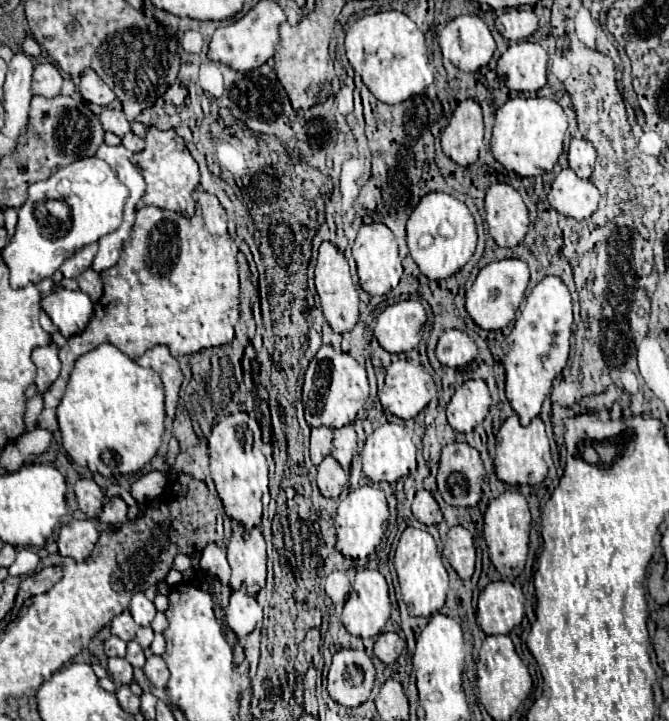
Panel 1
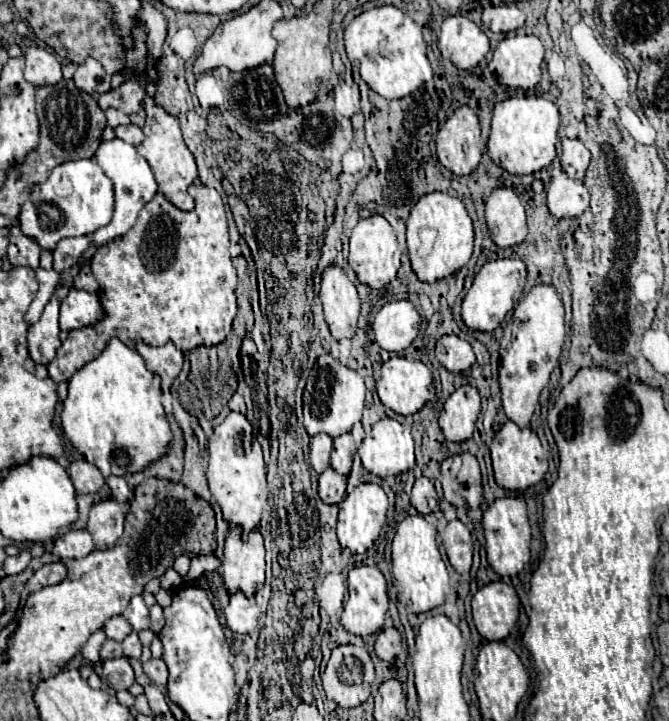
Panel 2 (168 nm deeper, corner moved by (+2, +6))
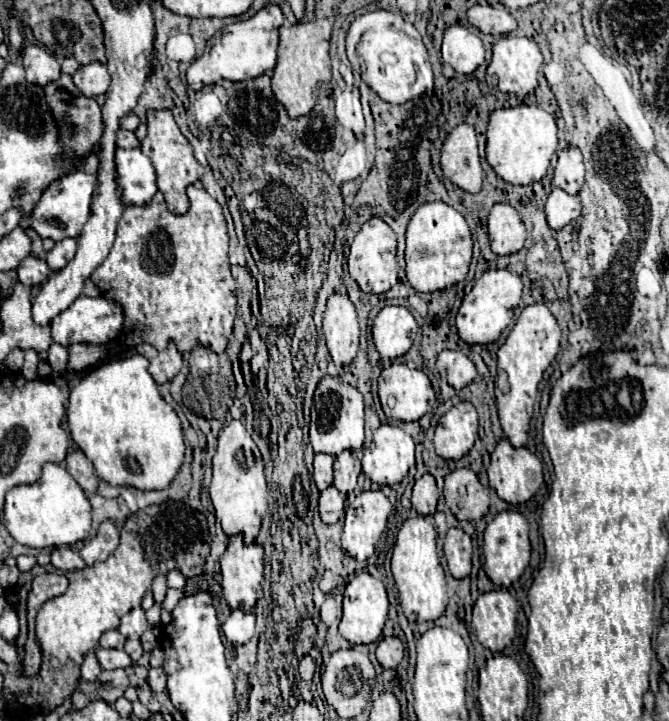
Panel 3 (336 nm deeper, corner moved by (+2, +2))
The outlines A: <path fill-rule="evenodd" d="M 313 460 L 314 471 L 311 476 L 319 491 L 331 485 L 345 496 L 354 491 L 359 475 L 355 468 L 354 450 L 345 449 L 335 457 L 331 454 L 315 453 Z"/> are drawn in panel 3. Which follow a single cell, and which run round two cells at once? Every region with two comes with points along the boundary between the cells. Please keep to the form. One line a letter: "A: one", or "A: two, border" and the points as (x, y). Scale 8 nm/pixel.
A: two, border (335, 457), (332, 463), (333, 484)

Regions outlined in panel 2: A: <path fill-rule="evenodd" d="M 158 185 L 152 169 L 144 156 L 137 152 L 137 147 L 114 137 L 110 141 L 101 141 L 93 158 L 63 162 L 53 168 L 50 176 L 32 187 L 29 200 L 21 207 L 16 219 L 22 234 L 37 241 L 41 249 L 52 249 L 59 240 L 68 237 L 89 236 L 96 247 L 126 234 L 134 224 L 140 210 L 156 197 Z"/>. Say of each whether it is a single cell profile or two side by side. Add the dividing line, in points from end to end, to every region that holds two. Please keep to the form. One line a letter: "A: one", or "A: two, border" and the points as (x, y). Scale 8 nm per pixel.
A: two, border (95, 157), (94, 159), (113, 186), (113, 211), (109, 221), (99, 227), (91, 236)

